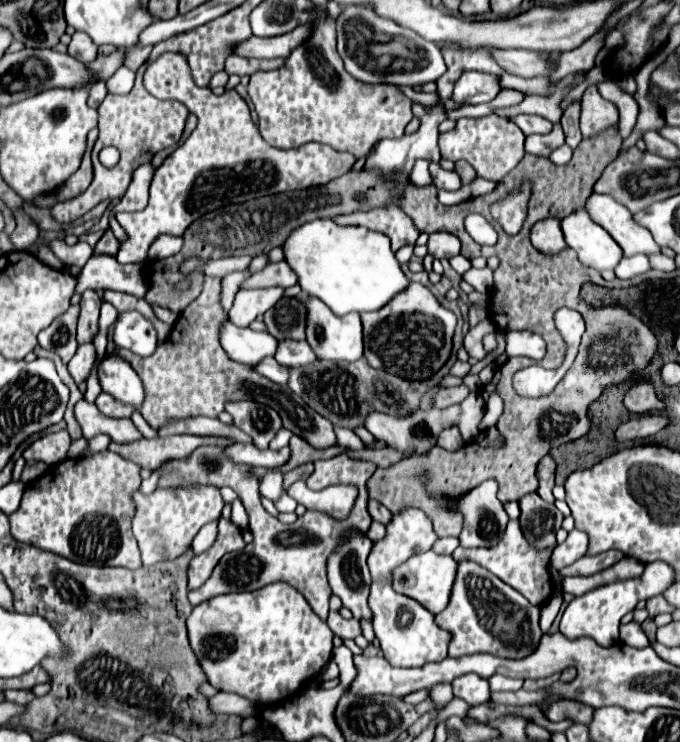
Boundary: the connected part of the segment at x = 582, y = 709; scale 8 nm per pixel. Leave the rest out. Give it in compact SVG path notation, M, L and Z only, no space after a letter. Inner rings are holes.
M560 700L546 710L546 718L550 718L552 722L572 720L574 724L588 724L592 720L592 714L594 714L592 708L578 704L574 700Z

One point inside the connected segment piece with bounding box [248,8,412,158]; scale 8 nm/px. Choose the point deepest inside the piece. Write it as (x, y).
(312, 98)

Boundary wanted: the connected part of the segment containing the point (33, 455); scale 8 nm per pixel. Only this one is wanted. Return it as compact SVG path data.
M60 430L56 434L48 434L42 436L40 440L36 440L26 452L24 452L24 460L28 462L46 462L48 466L58 464L66 458L66 452L70 448L70 436L66 430Z

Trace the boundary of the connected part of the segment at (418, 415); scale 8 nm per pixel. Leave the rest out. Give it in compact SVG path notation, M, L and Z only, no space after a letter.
M454 404L454 406L444 408L444 410L416 408L416 412L408 412L408 416L392 416L392 414L384 414L384 412L370 412L364 420L364 426L376 440L384 440L390 448L408 452L408 456L412 456L412 454L424 454L426 450L430 450L434 446L438 432L444 430L444 428L450 428L454 424L460 424L462 418L464 418L464 414L462 414L460 404Z

